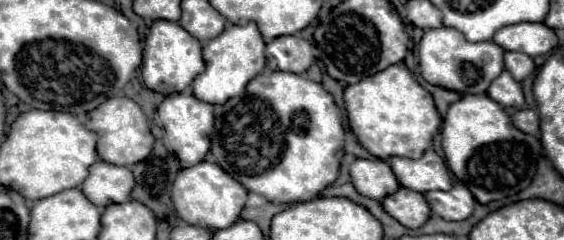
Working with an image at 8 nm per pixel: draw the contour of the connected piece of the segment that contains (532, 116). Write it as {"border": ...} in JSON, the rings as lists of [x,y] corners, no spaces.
{"border":[[[520,109],[512,115],[514,127],[522,129],[522,133],[530,133],[530,135],[538,135],[540,133],[540,119],[538,113],[532,109]]]}

